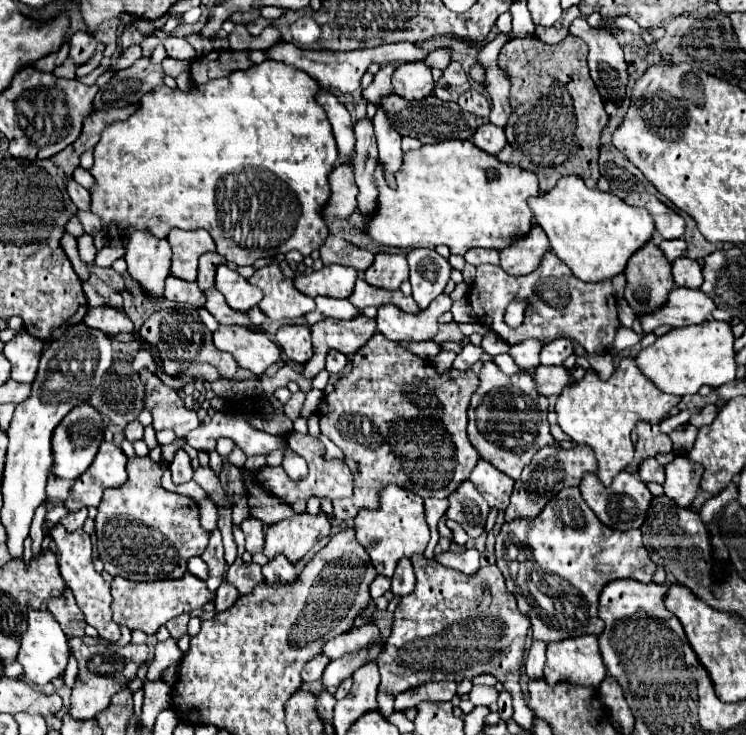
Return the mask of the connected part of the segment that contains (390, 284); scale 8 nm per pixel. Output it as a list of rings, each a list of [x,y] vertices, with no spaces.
[[[378,253],[364,273],[366,283],[380,289],[398,289],[408,279],[408,263],[404,253]]]

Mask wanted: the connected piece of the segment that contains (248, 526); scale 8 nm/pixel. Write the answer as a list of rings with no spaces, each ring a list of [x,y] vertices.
[[[248,517],[242,523],[242,531],[246,535],[246,551],[252,553],[252,555],[262,551],[262,547],[264,547],[264,527],[262,527],[262,523],[258,523],[258,519],[254,519],[254,517]]]

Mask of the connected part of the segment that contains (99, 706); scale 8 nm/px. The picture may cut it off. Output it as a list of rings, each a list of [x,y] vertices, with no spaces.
[[[72,637],[70,639],[70,651],[78,661],[78,677],[76,685],[72,689],[72,705],[70,705],[70,715],[74,719],[94,719],[98,711],[104,711],[110,705],[110,699],[116,691],[126,687],[132,679],[136,679],[136,673],[142,663],[148,659],[148,647],[146,645],[128,645],[124,649],[116,647],[110,649],[106,645],[84,645],[82,639]]]

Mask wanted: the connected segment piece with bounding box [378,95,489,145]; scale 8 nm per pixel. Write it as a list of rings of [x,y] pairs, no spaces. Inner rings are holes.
[[[388,95],[388,97],[384,97],[378,105],[386,111],[386,115],[388,115],[392,127],[394,127],[400,135],[414,137],[414,139],[422,141],[424,145],[426,145],[426,143],[436,143],[436,141],[462,139],[462,137],[464,137],[464,139],[472,139],[474,131],[476,131],[480,125],[489,123],[489,118],[476,117],[476,115],[472,115],[472,113],[464,113],[456,103],[444,103],[444,101],[436,99],[436,97],[428,97],[428,99],[420,101],[420,103],[416,103],[416,101],[414,101],[414,103],[408,103],[406,99],[400,99],[398,95]]]

